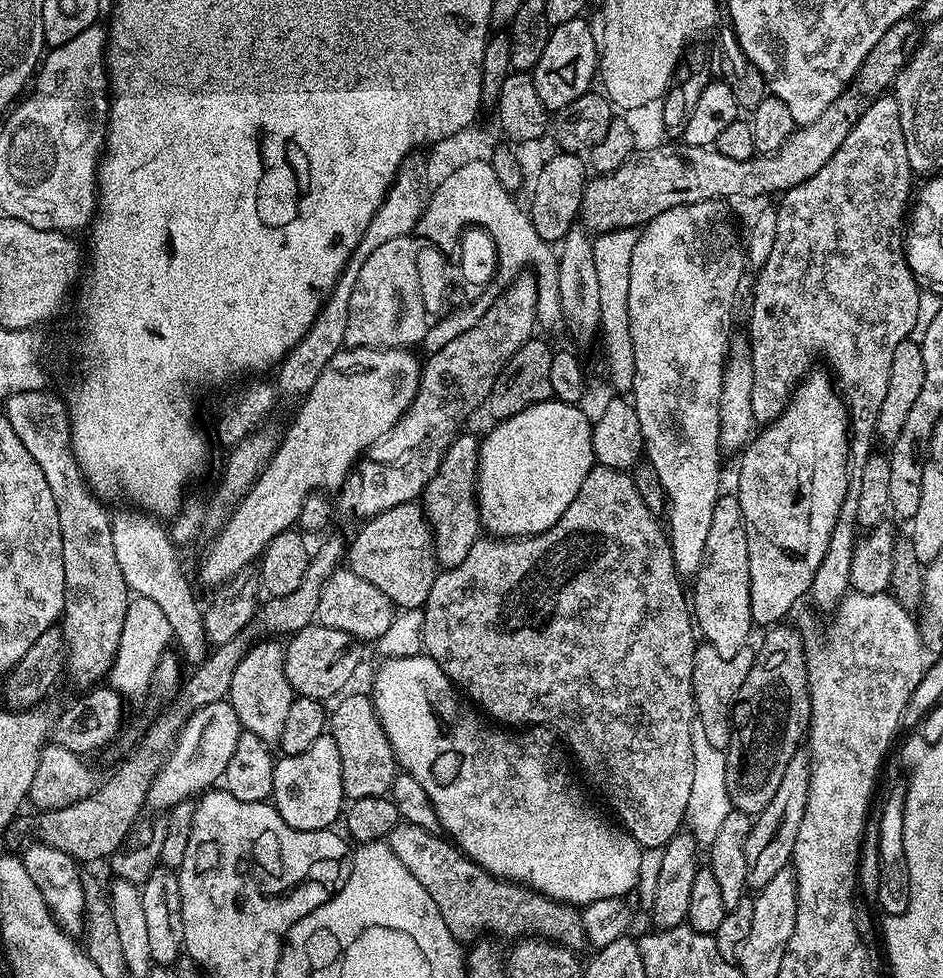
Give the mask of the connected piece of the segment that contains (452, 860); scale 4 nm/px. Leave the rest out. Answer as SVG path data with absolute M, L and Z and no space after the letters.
M401 822L394 826L386 842L390 850L402 858L402 866L422 882L426 894L434 898L434 906L438 906L442 922L455 940L475 942L487 936L505 936L508 942L512 942L538 934L539 939L555 940L573 950L585 947L584 917L573 905L551 900L525 884L491 876L485 868L465 856L451 839L422 830L422 826Z

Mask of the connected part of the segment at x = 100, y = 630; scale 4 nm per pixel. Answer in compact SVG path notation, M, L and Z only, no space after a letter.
M33 390L31 392L14 393L8 396L6 400L6 415L10 426L14 430L14 434L18 434L18 438L22 440L22 446L26 446L26 450L30 450L30 458L34 458L34 462L38 462L38 466L42 470L46 482L50 486L50 494L54 494L54 506L58 506L58 526L62 530L62 566L66 574L66 582L64 583L64 610L62 613L62 631L64 634L64 643L66 645L66 676L69 676L80 690L87 689L89 686L96 686L101 683L109 675L112 663L115 662L116 651L119 648L119 639L122 637L123 622L126 618L127 608L130 601L130 593L126 586L126 578L122 574L122 570L118 567L118 558L114 558L114 540L112 538L112 517L109 509L104 509L100 505L101 497L93 492L85 480L82 470L78 466L78 462L72 453L72 423L68 421L68 410L63 399L60 400L56 396L51 396L48 390Z

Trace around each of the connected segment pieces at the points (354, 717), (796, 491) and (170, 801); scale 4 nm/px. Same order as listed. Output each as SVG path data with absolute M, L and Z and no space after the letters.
M367 694L343 695L328 716L328 735L337 743L342 765L342 786L351 801L385 795L392 787L398 765L393 747L381 728L380 719Z
M813 370L800 381L800 385L796 388L796 391L793 392L791 400L788 401L788 404L784 407L784 413L779 416L777 420L772 421L771 424L763 425L755 433L754 438L749 439L746 447L739 453L738 459L740 459L740 473L736 476L736 488L734 488L734 494L738 498L738 502L742 506L742 518L744 519L744 525L746 526L746 550L750 554L750 614L752 615L753 625L760 626L776 626L781 623L780 620L800 599L807 597L812 590L812 583L814 582L814 574L818 574L818 566L822 566L822 558L826 558L826 550L830 546L830 534L834 534L834 522L838 522L838 510L842 510L842 502L846 498L848 493L848 486L850 483L850 421L848 419L848 405L844 403L843 396L840 395L833 377L829 375L827 371L819 372L819 370Z
M219 700L199 708L184 723L174 742L171 755L151 783L147 792L147 805L162 812L180 801L203 793L207 788L213 787L215 781L221 781L241 731L237 712L227 700Z

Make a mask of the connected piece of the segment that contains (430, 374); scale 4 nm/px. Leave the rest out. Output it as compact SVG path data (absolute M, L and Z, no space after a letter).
M521 274L509 284L501 296L495 297L483 309L478 322L474 322L474 326L470 326L466 334L458 334L458 338L446 342L442 350L431 353L427 357L428 361L423 361L416 397L410 402L404 412L404 419L398 425L399 431L404 431L410 439L416 440L416 445L402 449L397 456L392 456L389 460L365 459L358 468L360 492L354 493L353 496L348 490L339 493L339 515L341 512L342 515L348 516L353 512L354 515L360 516L359 518L377 516L399 504L413 503L423 493L440 465L437 457L441 455L445 445L461 431L460 423L479 404L481 407L487 401L490 390L506 362L514 358L514 354L527 340L533 339L535 332L532 331L538 328L537 304L535 275Z

